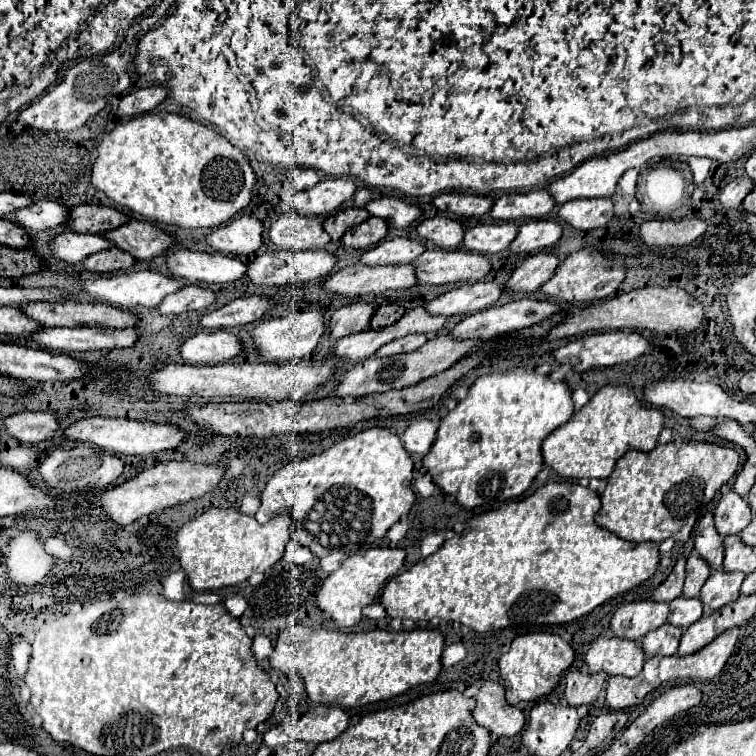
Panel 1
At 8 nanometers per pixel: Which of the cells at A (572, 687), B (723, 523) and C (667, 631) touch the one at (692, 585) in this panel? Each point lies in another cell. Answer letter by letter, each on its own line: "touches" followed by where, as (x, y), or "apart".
A: apart
B: apart
C: apart

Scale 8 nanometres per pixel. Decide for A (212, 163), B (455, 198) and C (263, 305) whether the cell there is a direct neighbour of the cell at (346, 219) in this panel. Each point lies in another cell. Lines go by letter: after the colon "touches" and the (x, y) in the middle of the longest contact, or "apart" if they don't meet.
A: apart
B: apart
C: apart

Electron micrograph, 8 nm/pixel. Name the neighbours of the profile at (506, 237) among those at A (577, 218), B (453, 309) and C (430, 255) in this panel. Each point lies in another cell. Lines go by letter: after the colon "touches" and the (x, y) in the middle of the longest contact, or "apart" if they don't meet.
A: apart
B: apart
C: touches (472, 251)

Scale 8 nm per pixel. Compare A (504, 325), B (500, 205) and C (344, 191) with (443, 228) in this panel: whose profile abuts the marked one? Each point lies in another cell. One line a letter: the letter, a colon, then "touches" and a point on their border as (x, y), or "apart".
A: apart
B: apart
C: apart

